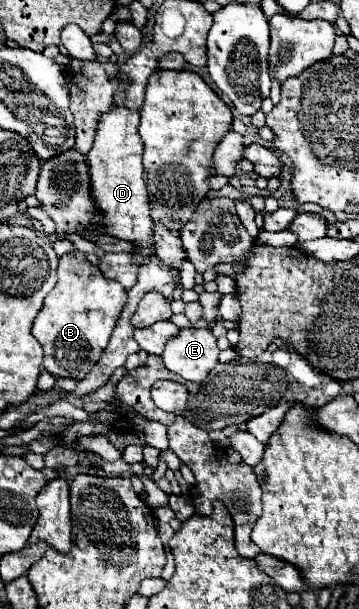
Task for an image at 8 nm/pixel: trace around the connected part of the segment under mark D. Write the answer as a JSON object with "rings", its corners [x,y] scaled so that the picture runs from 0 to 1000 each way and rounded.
{"rings":[[[306,171],[301,184],[290,184],[273,197],[273,213],[262,227],[262,240],[245,250],[251,292],[256,292],[256,322],[273,342],[290,348],[295,381],[323,391],[357,391],[379,397],[396,414],[384,417],[384,430],[401,430],[423,414],[423,358],[412,338],[412,315],[401,305],[401,273],[396,273],[396,227],[384,220],[390,184],[357,181],[351,174]]]}

